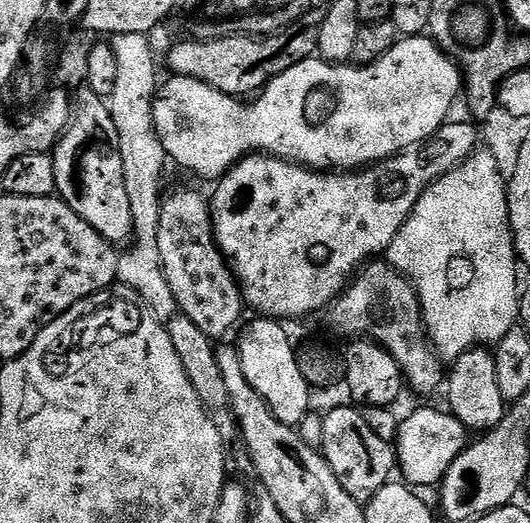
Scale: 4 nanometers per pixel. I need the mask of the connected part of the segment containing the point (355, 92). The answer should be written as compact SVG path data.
M413 35L404 37L397 41L385 55L378 61L374 61L365 67L357 67L348 63L327 63L326 60L313 57L286 69L278 77L274 77L255 96L256 103L252 101L241 101L235 95L227 95L210 85L206 85L197 79L172 75L168 80L159 84L156 100L152 103L154 109L154 129L162 141L162 149L167 153L169 160L180 167L185 167L188 171L193 171L200 179L212 179L219 181L240 162L241 159L253 153L267 153L275 155L278 159L286 159L293 163L301 164L309 169L363 169L375 164L382 163L392 155L400 155L404 151L409 151L412 147L418 147L421 143L428 142L432 134L440 128L443 123L449 122L452 106L456 103L456 98L462 95L462 76L460 68L441 47L424 35Z

